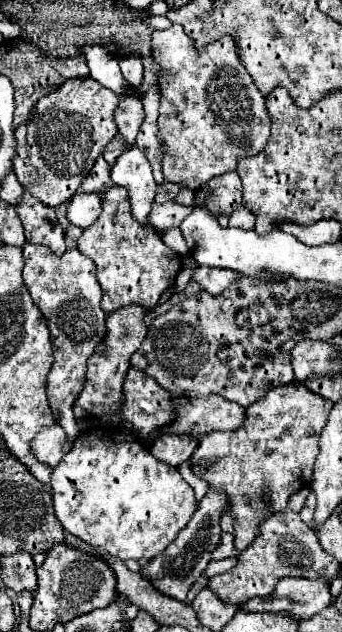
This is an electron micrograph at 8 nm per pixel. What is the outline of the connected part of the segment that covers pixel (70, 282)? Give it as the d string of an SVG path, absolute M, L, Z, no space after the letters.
M26 242L22 252L24 252L24 284L28 286L34 304L42 310L52 334L54 362L46 380L46 396L56 422L66 430L66 436L74 442L80 436L80 430L72 414L72 404L76 400L74 396L82 391L83 381L86 378L86 360L90 346L88 342L94 342L98 336L96 332L92 332L92 324L100 322L100 318L104 316L100 308L102 294L98 280L94 276L96 266L76 248L66 250L62 256L56 256L46 246Z

